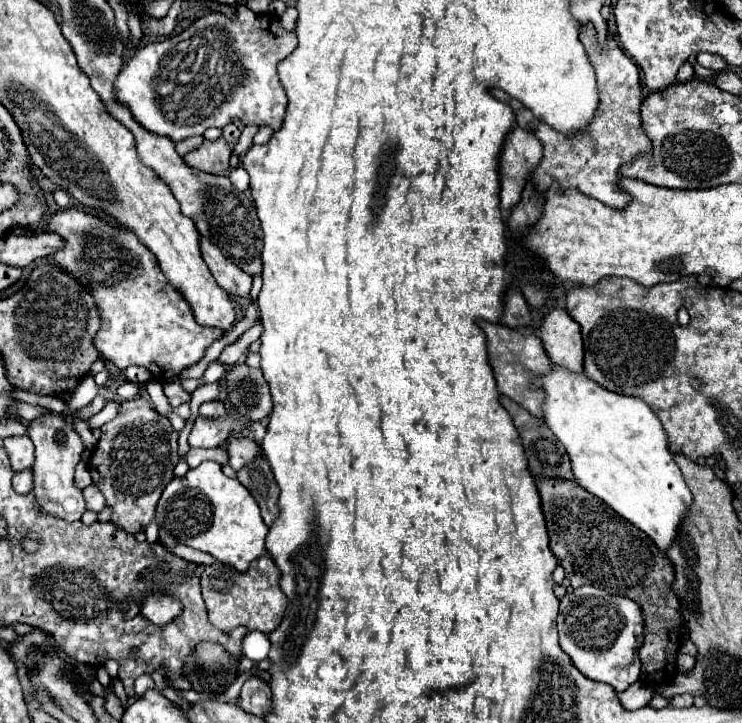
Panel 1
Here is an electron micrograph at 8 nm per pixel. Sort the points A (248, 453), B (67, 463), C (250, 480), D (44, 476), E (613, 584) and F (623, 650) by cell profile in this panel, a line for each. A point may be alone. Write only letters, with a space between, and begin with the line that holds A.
A
B D
C
E
F

